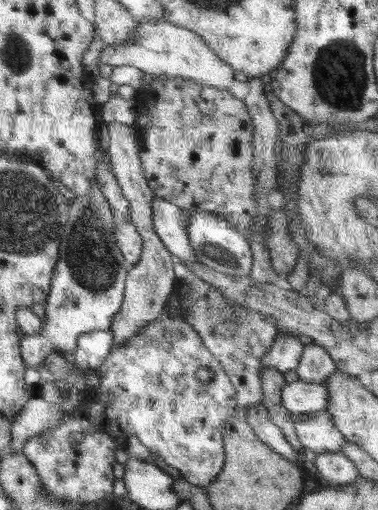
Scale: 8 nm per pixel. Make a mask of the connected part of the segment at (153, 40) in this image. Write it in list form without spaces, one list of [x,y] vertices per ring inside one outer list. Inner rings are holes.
[[[164,18],[140,21],[133,31],[131,41],[104,47],[99,59],[104,65],[137,67],[153,78],[183,77],[224,90],[228,90],[234,83],[235,69],[222,61],[197,33],[185,27],[178,27]]]

